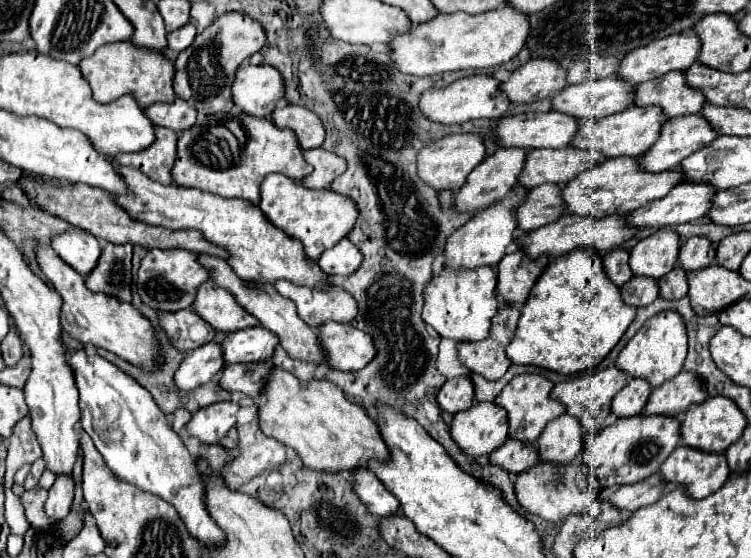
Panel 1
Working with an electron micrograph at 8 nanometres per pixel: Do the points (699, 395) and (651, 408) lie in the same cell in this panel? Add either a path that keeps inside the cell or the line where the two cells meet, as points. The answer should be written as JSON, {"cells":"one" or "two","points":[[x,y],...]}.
{"cells":"one","points":[[668,406]]}

